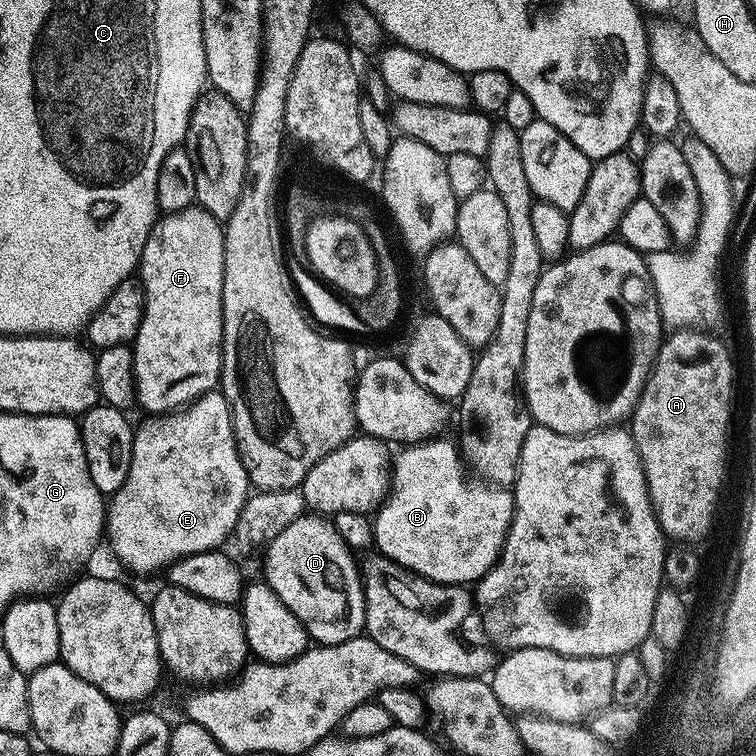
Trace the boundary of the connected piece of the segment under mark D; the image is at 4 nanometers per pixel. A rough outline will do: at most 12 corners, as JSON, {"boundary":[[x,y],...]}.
{"boundary":[[331,519],[266,545],[263,579],[317,645],[365,631],[362,572]]}

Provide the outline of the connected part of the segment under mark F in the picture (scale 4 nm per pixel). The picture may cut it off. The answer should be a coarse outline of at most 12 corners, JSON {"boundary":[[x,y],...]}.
{"boundary":[[161,215],[132,348],[145,413],[220,383],[224,230]]}

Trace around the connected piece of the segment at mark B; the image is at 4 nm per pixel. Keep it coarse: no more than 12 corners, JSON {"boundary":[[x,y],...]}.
{"boundary":[[457,445],[395,457],[381,557],[468,586],[492,569],[514,496],[468,496]]}

